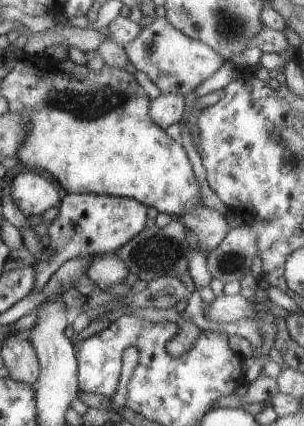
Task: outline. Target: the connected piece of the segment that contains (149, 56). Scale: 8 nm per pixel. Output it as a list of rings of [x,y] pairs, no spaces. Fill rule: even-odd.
[[[166,17],[154,19],[152,24],[143,27],[140,34],[132,42],[124,44],[123,48],[134,68],[144,72],[162,94],[180,94],[181,97],[194,92],[225,62],[214,48],[182,34]]]

